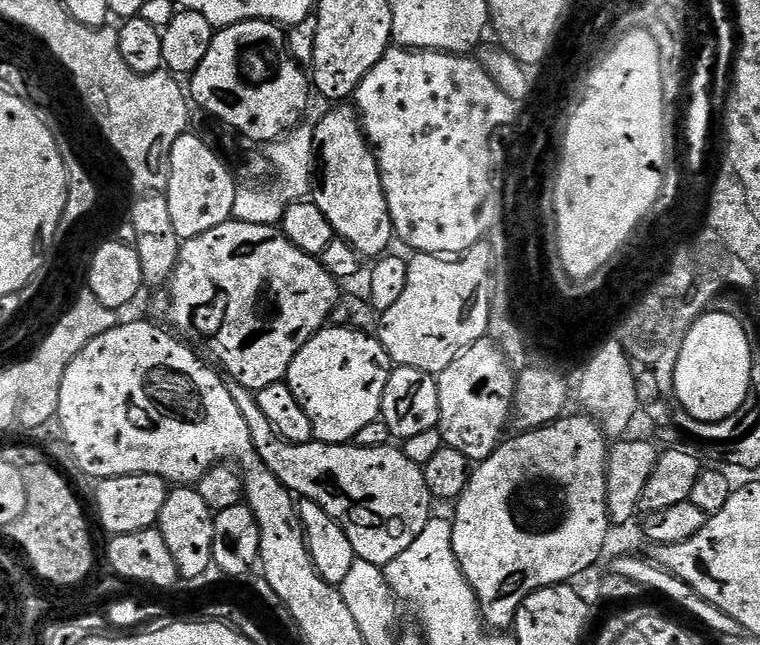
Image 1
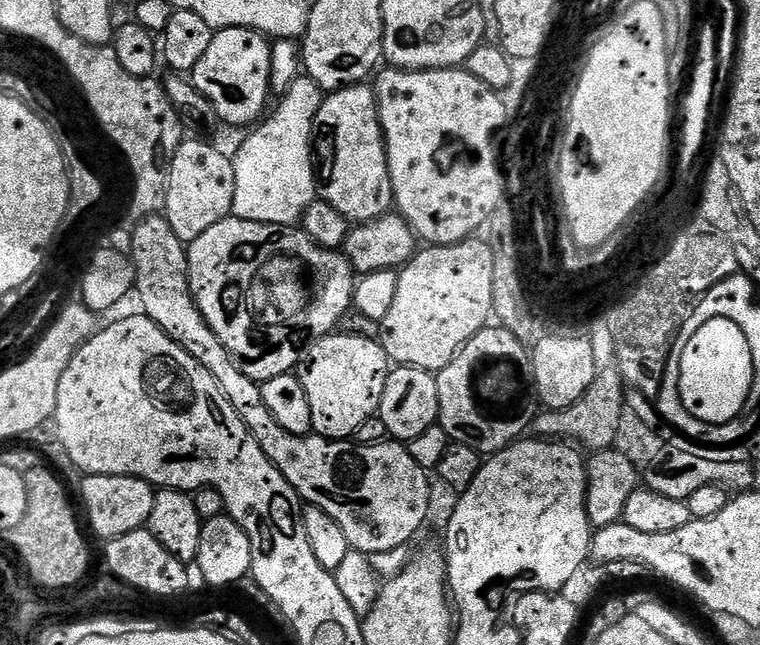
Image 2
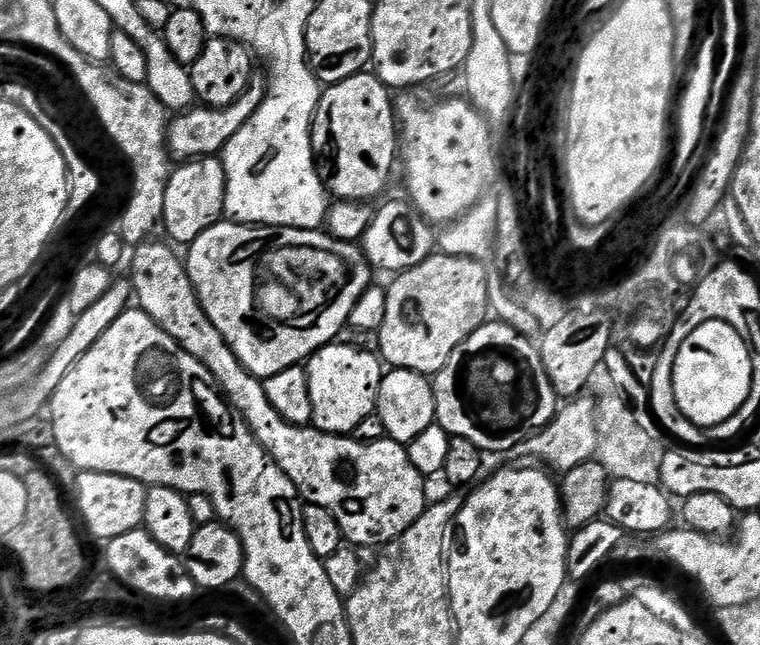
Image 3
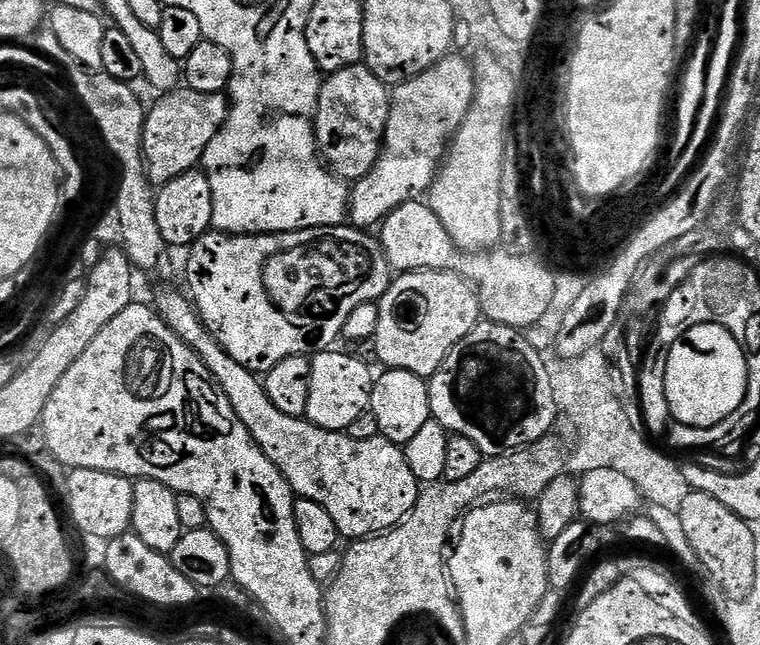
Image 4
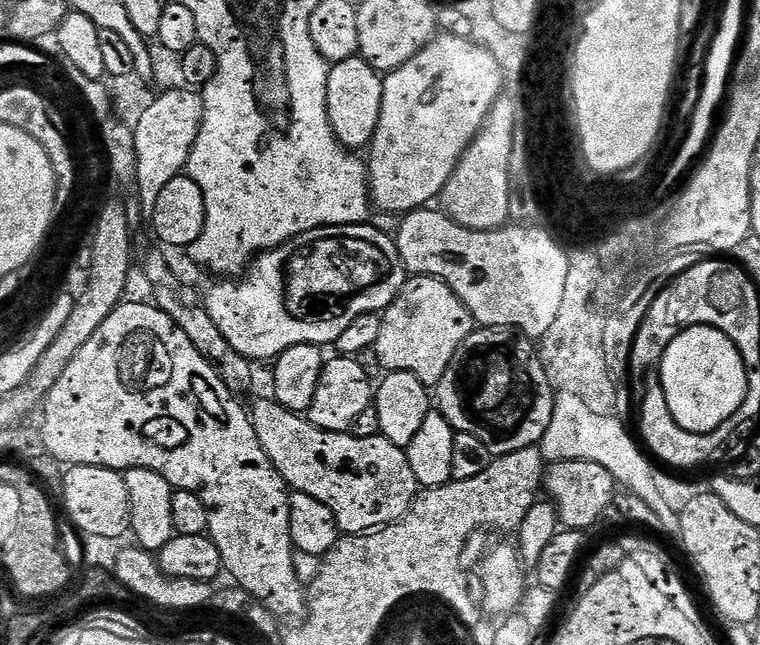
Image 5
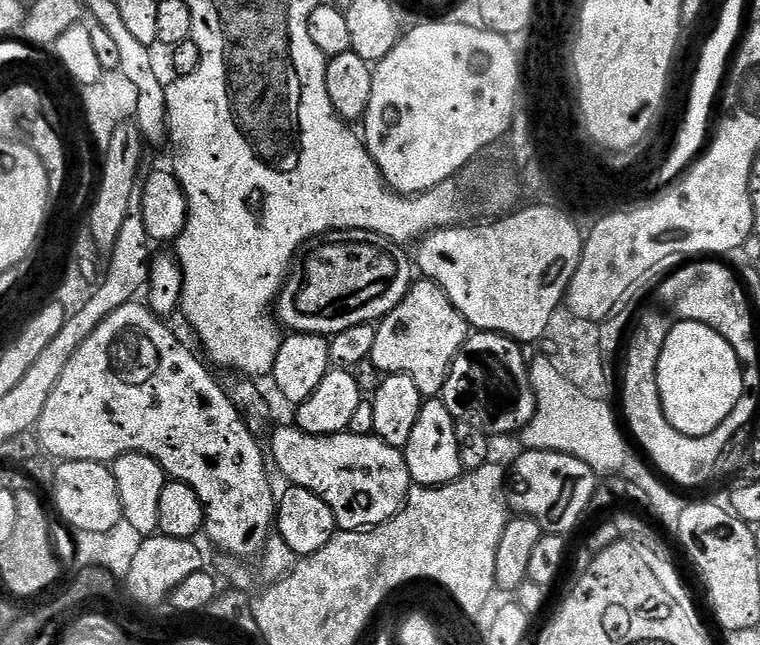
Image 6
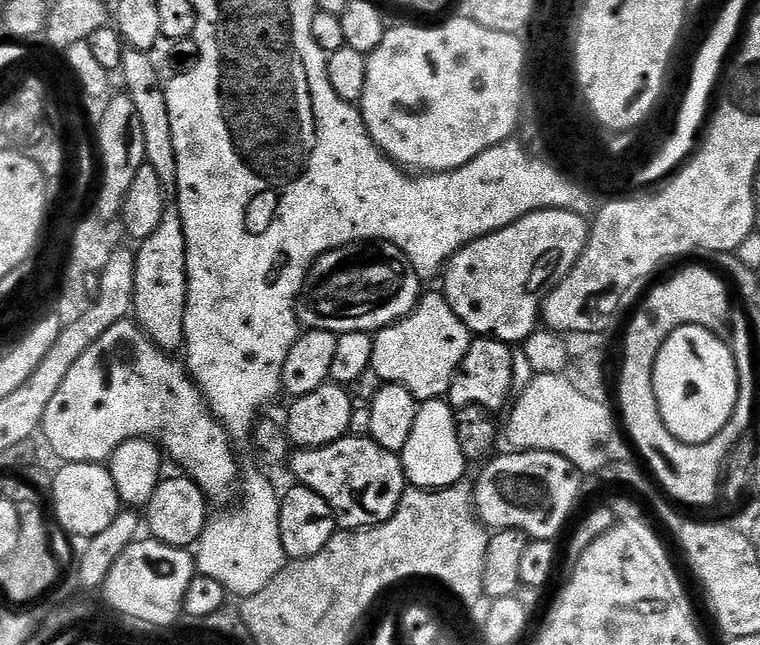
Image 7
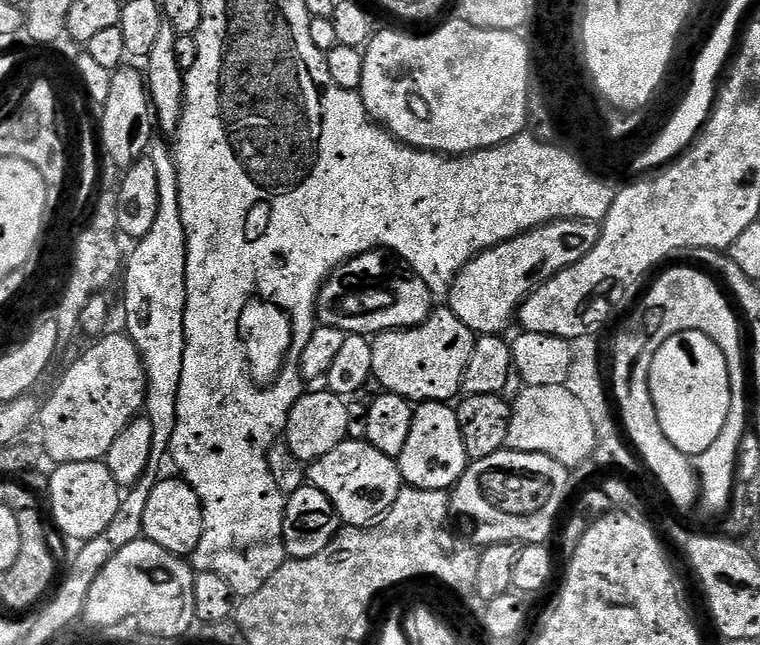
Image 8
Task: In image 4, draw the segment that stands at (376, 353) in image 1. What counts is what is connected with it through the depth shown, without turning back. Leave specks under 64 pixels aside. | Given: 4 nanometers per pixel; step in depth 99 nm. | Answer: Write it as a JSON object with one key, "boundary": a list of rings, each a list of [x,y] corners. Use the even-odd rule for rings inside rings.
{"boundary":[[[325,350],[311,357],[310,402],[306,419],[322,430],[347,433],[351,424],[371,409],[374,372],[348,351],[336,351]]]}

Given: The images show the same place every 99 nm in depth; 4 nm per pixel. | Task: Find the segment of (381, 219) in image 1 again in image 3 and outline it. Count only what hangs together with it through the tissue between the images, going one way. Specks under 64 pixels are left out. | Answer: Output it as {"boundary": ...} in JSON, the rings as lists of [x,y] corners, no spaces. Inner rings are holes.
{"boundary":[[[365,70],[346,78],[337,84],[329,84],[321,91],[320,101],[316,107],[316,113],[312,116],[312,153],[316,156],[316,169],[322,178],[325,188],[336,200],[359,200],[361,202],[375,201],[375,196],[383,197],[385,195],[384,187],[388,184],[388,179],[392,176],[392,167],[398,164],[398,121],[396,118],[396,109],[394,107],[393,93],[376,76],[375,71]]]}

